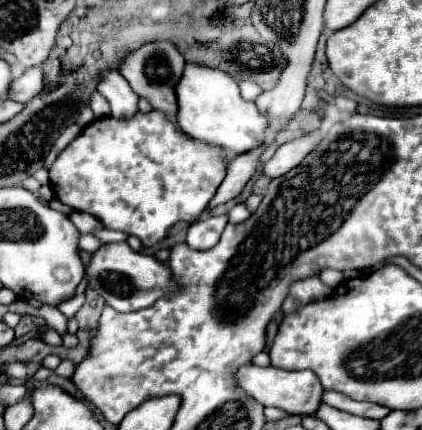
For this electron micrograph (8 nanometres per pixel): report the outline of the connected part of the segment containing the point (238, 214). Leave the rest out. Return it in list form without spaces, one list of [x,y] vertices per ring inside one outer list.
[[[238,203],[238,205],[234,205],[234,207],[230,209],[230,213],[228,213],[228,223],[238,225],[238,223],[246,221],[248,217],[250,217],[250,211],[248,211],[242,203]]]

